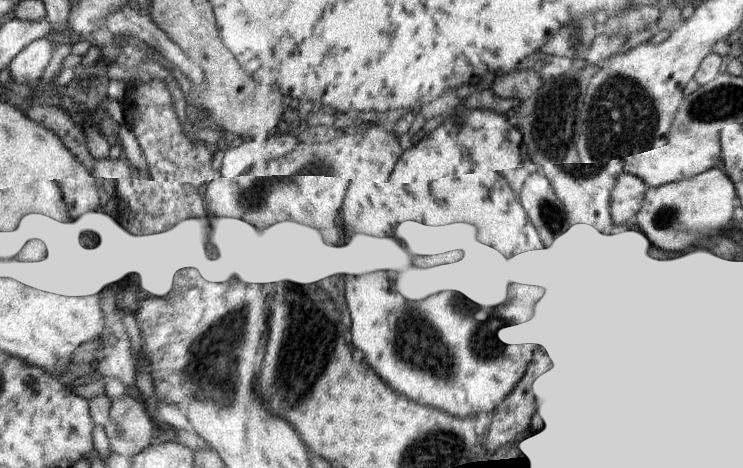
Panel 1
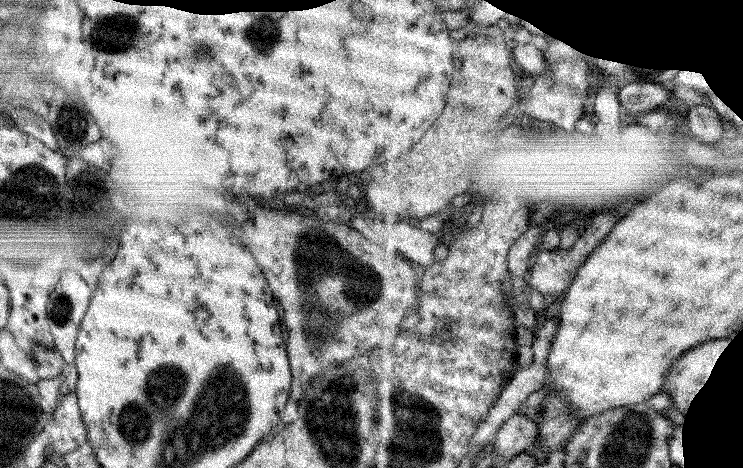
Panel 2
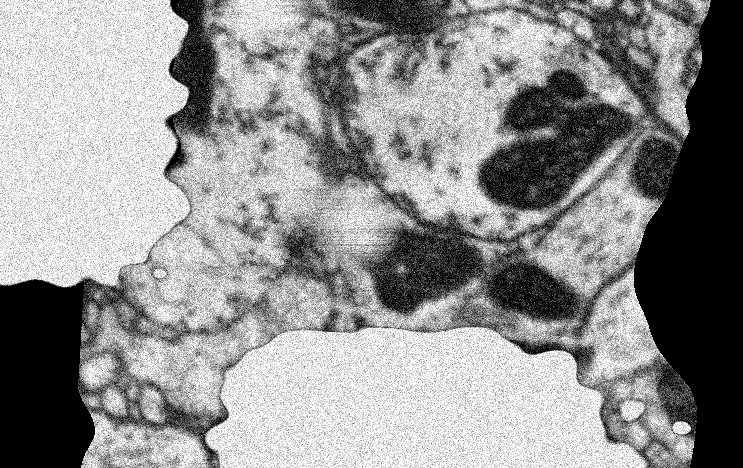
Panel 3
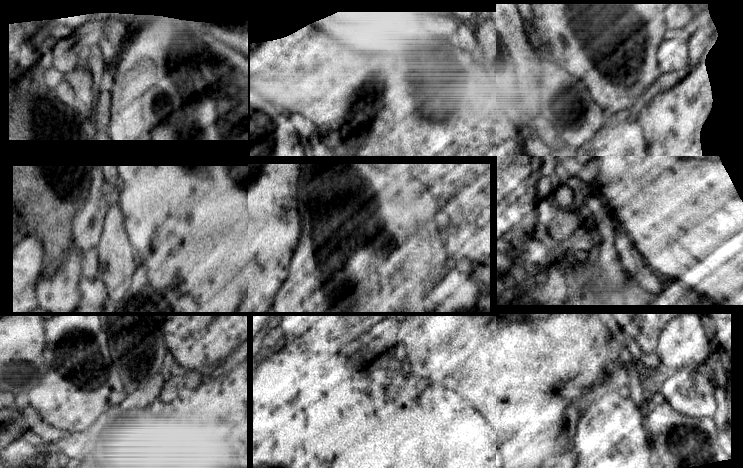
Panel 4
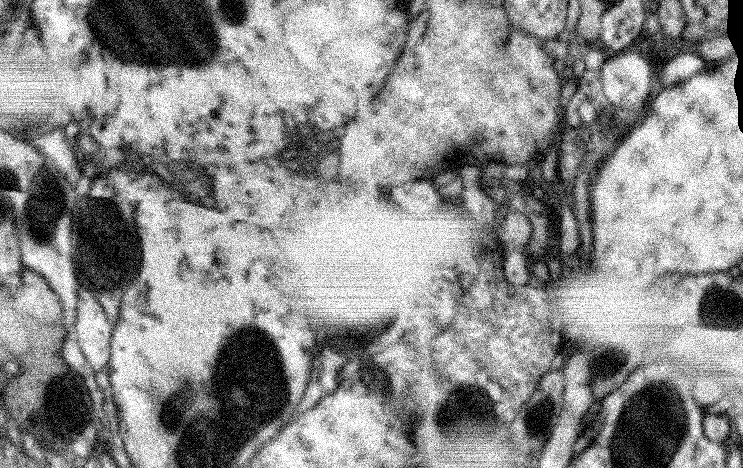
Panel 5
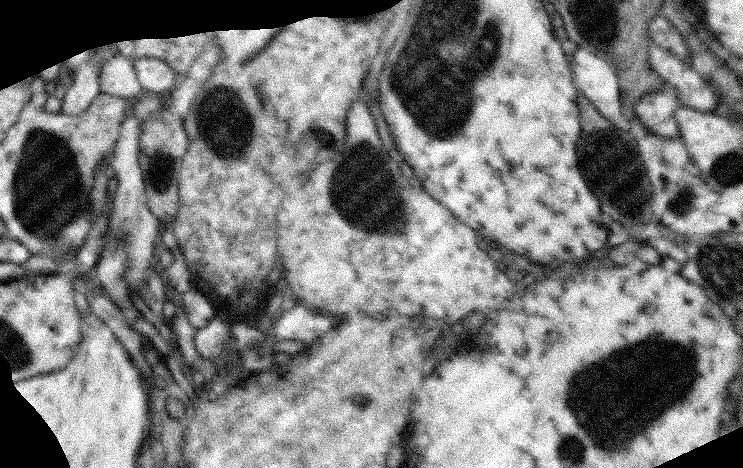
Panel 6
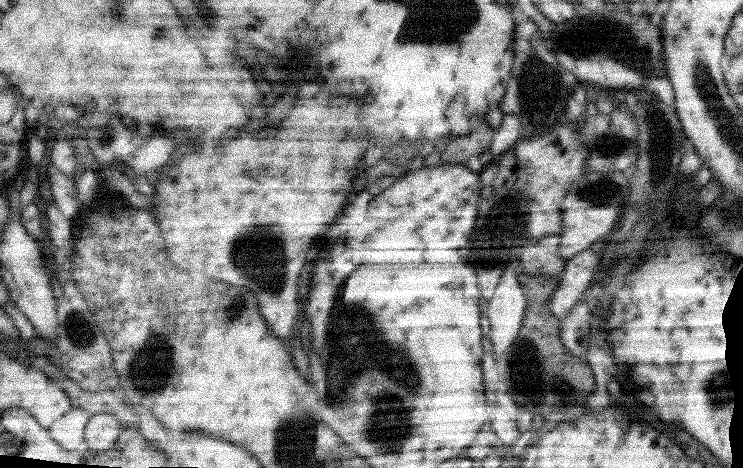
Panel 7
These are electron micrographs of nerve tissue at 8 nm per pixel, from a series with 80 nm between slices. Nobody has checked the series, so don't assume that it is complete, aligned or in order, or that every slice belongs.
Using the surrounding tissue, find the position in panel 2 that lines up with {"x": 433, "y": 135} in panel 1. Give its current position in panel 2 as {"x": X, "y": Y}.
{"x": 212, "y": 224}

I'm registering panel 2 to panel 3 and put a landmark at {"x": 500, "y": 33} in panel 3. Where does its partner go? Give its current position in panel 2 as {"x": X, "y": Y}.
{"x": 103, "y": 335}

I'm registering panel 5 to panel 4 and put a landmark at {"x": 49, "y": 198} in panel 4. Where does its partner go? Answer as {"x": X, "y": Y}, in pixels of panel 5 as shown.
{"x": 37, "y": 380}

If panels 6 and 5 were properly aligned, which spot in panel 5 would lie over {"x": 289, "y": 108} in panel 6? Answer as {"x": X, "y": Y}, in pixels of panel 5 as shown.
{"x": 397, "y": 418}

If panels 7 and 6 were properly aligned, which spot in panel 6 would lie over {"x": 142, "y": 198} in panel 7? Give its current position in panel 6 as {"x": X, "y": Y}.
{"x": 271, "y": 282}

